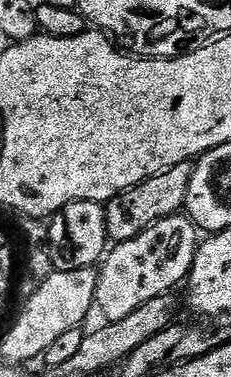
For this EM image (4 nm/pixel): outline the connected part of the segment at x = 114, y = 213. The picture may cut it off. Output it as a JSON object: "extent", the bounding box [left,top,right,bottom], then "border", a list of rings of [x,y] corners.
{"extent":[106,163,193,244],"border":[[[193,163],[172,166],[158,176],[148,178],[106,201],[106,235],[114,244],[128,242],[128,238],[136,238],[148,226],[160,222],[169,216],[177,216],[185,209],[188,182],[192,182]]]}

